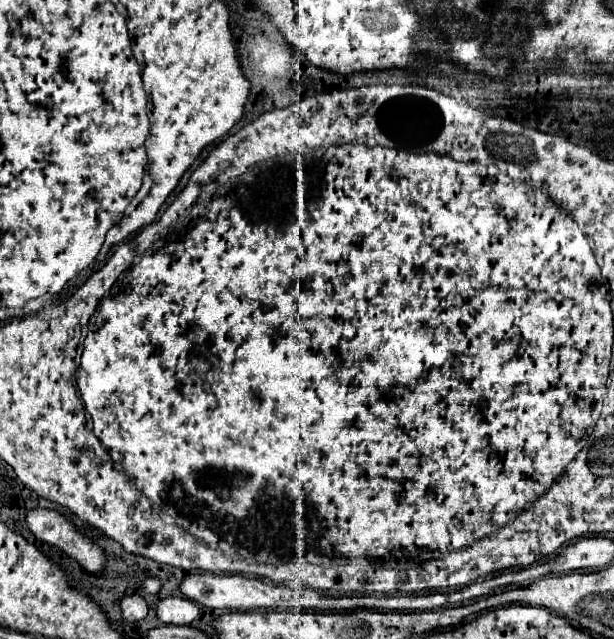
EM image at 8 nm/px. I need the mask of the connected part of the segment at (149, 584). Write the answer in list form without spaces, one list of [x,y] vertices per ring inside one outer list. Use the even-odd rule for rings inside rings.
[[[149,575],[149,577],[143,579],[143,583],[141,583],[141,593],[143,595],[157,595],[159,591],[161,591],[161,579],[159,577]]]

